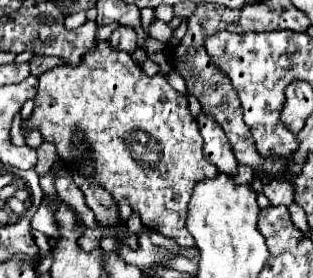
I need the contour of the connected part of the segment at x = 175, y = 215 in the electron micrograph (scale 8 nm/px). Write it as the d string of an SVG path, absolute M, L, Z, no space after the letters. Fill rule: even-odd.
M108 40L98 42L98 46L90 50L78 66L56 66L46 70L38 80L40 86L34 98L34 110L28 120L22 120L22 134L38 130L46 142L56 146L58 156L66 164L82 162L84 154L92 154L96 160L96 184L108 190L116 204L128 200L132 210L140 214L146 228L160 230L160 234L176 240L182 248L192 248L194 238L186 228L188 202L194 186L204 178L216 178L218 168L202 154L202 134L198 130L198 122L190 114L188 100L178 94L166 78L158 74L152 78L146 76L130 54L112 50ZM78 132L84 136L80 142L84 150L72 142Z

